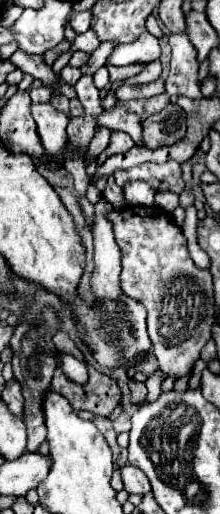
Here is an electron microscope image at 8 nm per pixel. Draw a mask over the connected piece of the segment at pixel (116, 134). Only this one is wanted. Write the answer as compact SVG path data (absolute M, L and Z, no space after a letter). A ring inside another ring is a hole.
M113 131L111 133L111 143L107 145L107 149L97 157L97 165L101 165L107 157L111 157L113 153L125 153L125 151L129 151L131 147L133 147L135 143L133 143L133 139L127 135L127 133L123 133L123 131Z

